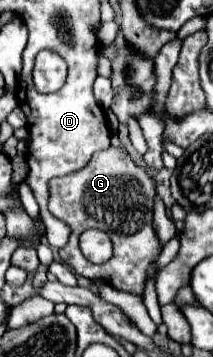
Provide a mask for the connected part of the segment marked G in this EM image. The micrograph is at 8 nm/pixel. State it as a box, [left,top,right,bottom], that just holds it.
[48,147,162,295]

